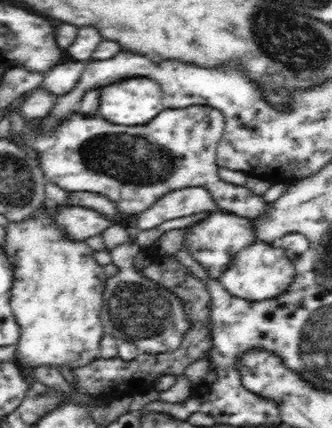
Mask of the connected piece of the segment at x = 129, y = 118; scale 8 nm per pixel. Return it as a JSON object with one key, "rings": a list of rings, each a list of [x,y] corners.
{"rings":[[[147,76],[122,79],[102,89],[98,115],[116,125],[145,125],[164,109],[163,92]]]}

